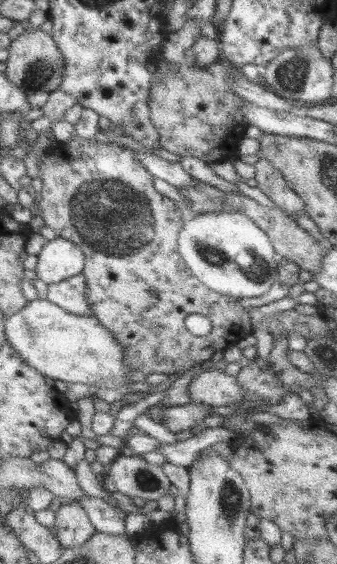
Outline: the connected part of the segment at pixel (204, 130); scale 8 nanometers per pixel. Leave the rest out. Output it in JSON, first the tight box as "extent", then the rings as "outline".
{"extent":[149,20,248,164],"outline":[[[188,20],[180,31],[167,34],[168,40],[159,55],[174,64],[173,75],[156,75],[156,80],[153,81],[152,99],[149,100],[149,104],[152,106],[153,124],[160,130],[164,148],[182,158],[196,157],[209,164],[233,159],[238,156],[238,144],[245,137],[248,128],[244,114],[240,111],[240,102],[243,99],[237,96],[232,88],[233,76],[231,73],[234,69],[237,72],[238,68],[226,61],[217,62],[211,69],[195,67],[187,62],[185,50],[193,49],[198,40],[204,36],[197,21]]]}

